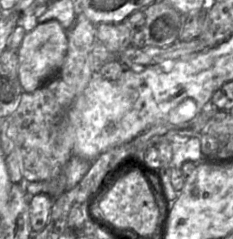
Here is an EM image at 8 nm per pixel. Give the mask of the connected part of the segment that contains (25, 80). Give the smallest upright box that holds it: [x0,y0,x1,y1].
[17,20,68,92]

